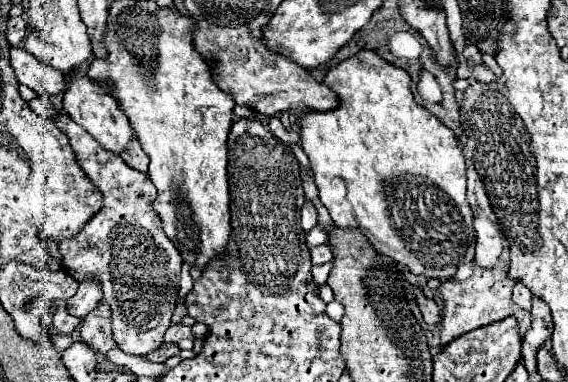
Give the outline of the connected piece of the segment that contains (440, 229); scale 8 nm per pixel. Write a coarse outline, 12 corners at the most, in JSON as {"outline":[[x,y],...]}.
{"outline":[[371,50],[301,118],[319,200],[415,276],[475,258],[457,136]]}

